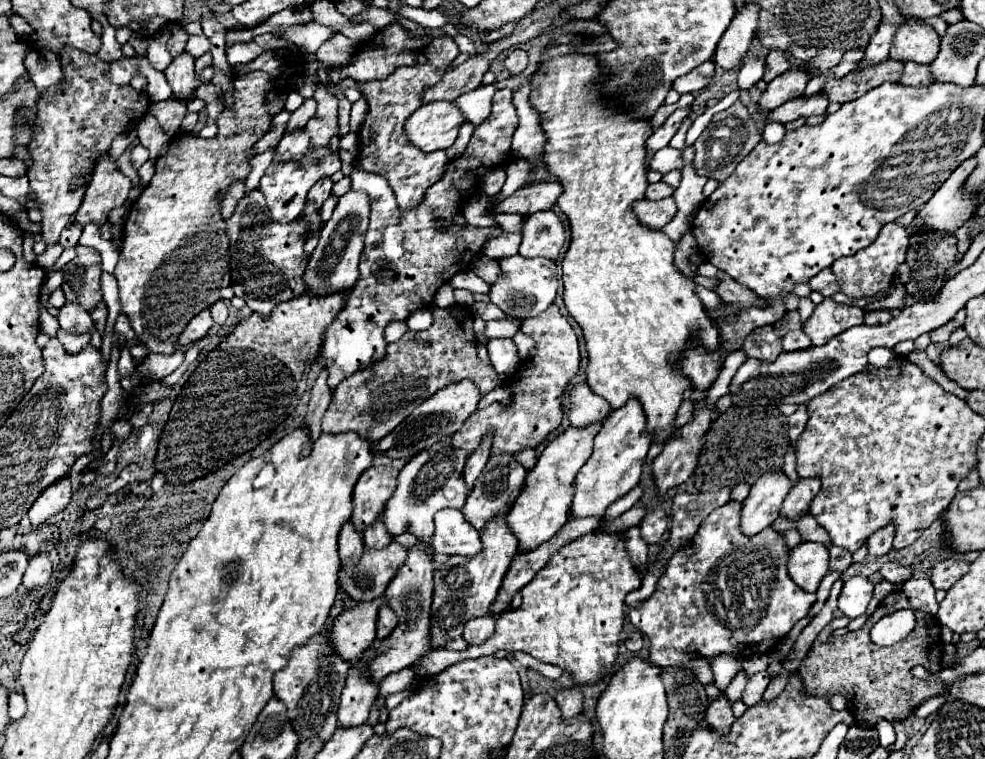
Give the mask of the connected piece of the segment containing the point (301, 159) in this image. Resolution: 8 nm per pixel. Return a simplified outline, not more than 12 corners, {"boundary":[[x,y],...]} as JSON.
{"boundary":[[301,129],[283,135],[261,177],[271,219],[299,219],[307,193],[341,169]]}

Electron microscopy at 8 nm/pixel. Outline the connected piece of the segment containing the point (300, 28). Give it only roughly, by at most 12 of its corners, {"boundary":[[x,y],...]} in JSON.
{"boundary":[[319,23],[271,29],[315,53],[333,29]]}

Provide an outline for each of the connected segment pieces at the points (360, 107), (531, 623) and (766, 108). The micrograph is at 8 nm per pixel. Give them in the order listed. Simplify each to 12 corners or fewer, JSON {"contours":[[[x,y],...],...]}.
{"contours":[[[361,97],[351,109],[351,131],[363,125],[367,101]],[[587,533],[521,589],[463,659],[525,651],[595,685],[641,577]],[[789,69],[767,85],[759,111],[769,113],[803,93],[809,77]]]}

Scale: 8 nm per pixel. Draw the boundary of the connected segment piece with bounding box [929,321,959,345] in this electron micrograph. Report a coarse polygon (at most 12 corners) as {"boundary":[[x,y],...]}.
{"boundary":[[949,321],[929,333],[931,343],[945,345],[959,323]]}

